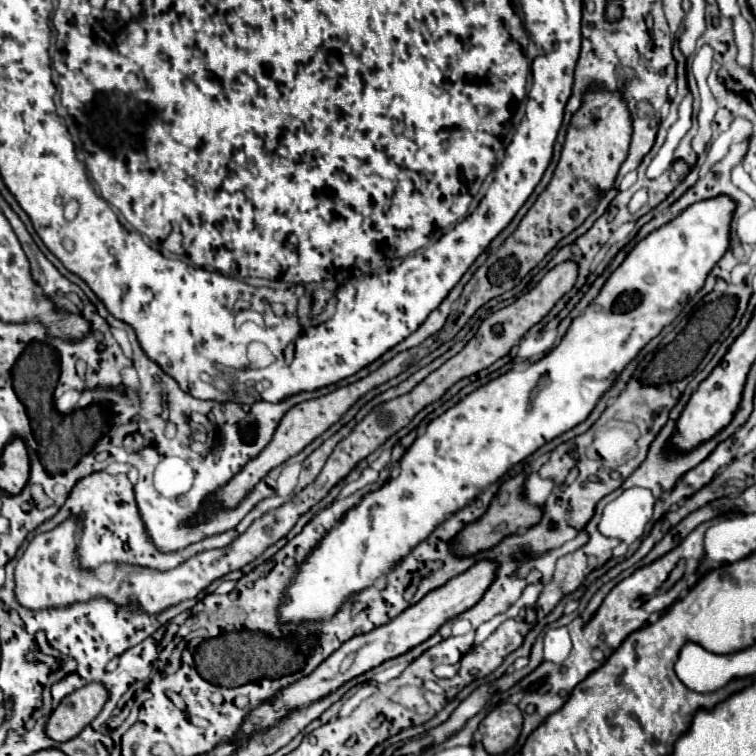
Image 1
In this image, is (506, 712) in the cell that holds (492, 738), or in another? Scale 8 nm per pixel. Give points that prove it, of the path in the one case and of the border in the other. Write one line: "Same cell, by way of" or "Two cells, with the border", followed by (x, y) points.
Same cell, by way of (501, 725)

